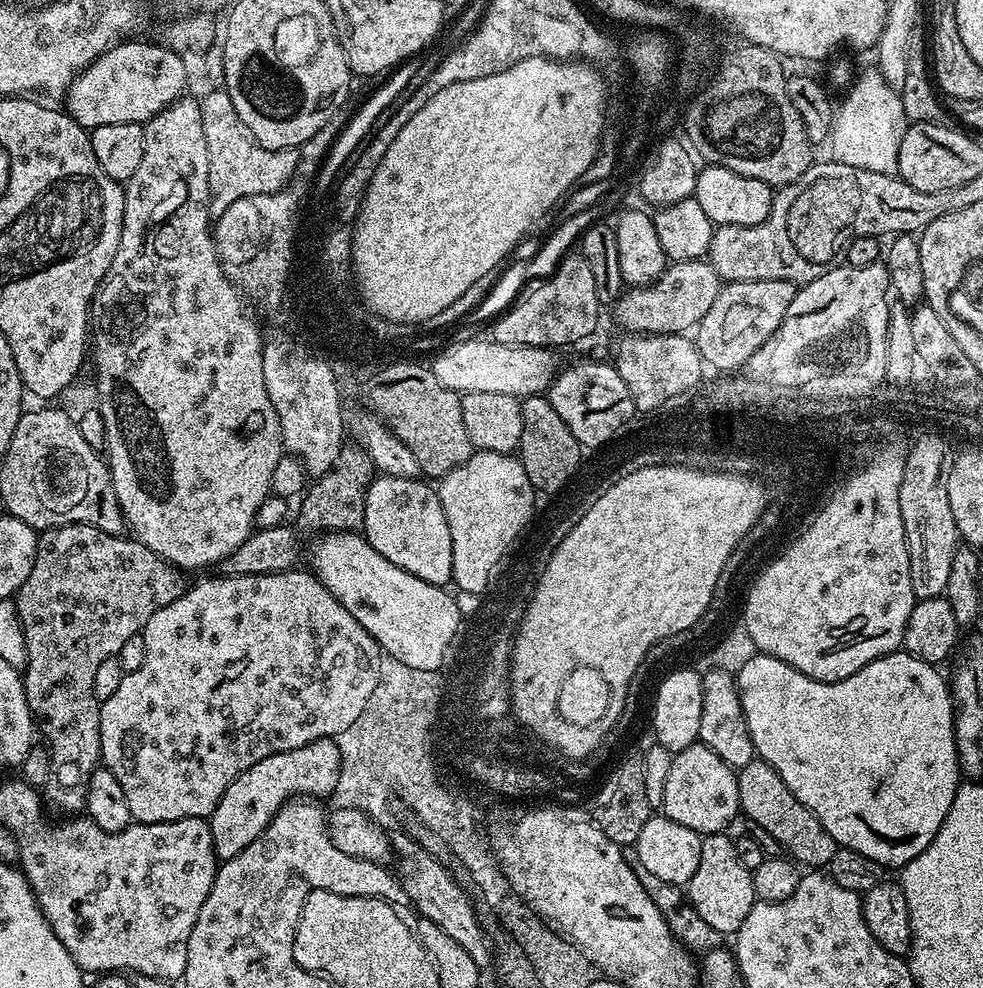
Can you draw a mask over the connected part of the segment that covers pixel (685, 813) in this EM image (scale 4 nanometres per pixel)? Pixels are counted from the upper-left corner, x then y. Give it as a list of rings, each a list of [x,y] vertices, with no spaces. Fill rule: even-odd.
[[[697,742],[686,746],[686,750],[675,753],[670,762],[663,815],[701,834],[724,832],[727,824],[740,812],[737,775],[737,769],[722,762],[722,758],[705,744]]]

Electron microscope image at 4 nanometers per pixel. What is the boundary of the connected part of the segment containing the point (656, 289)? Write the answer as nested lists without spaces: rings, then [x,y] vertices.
[[[707,259],[678,260],[669,263],[660,279],[652,284],[632,286],[620,293],[614,305],[616,320],[628,334],[675,336],[695,329],[696,325],[714,306],[722,287],[720,275]]]

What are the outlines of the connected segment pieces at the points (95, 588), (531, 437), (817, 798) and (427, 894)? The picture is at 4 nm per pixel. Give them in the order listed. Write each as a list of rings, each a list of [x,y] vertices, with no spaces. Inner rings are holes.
[[[66,524],[41,531],[36,542],[34,566],[26,582],[16,591],[14,603],[26,638],[28,662],[22,669],[26,702],[33,717],[44,731],[43,743],[50,758],[49,782],[44,787],[47,805],[64,814],[76,814],[87,805],[88,782],[101,763],[100,705],[92,693],[98,666],[111,656],[119,657],[122,645],[143,633],[146,622],[162,606],[170,606],[174,598],[183,594],[185,573],[167,564],[141,540],[127,535],[104,533],[88,524]]]
[[[537,394],[523,397],[520,405],[522,414],[522,438],[518,449],[518,459],[526,470],[533,489],[556,492],[576,472],[580,464],[582,445],[570,434],[570,426],[558,418],[558,410],[549,402],[547,395]]]
[[[897,650],[862,666],[850,678],[839,680],[831,684],[821,680],[809,680],[801,672],[797,672],[794,666],[782,662],[773,656],[755,654],[741,669],[734,674],[736,689],[740,695],[740,705],[746,718],[746,726],[750,730],[750,738],[756,747],[756,756],[764,760],[786,782],[786,786],[798,798],[800,804],[815,814],[822,822],[822,826],[833,836],[837,845],[841,848],[853,848],[858,854],[866,854],[866,858],[874,858],[885,869],[899,870],[926,846],[938,834],[946,813],[950,810],[950,802],[954,802],[956,789],[962,783],[960,771],[960,759],[956,753],[956,739],[954,738],[954,722],[956,717],[952,710],[952,694],[949,681],[940,673],[941,669],[935,664],[927,664],[918,658],[914,658],[909,652]]]
[[[393,835],[390,840],[391,847],[400,855],[400,872],[398,879],[400,885],[408,893],[411,907],[417,908],[420,916],[430,918],[434,926],[442,926],[481,970],[489,967],[488,944],[484,941],[484,932],[480,929],[480,920],[476,917],[476,908],[472,905],[472,900],[463,892],[461,881],[448,868],[444,869],[430,853],[424,848],[419,848],[408,836]]]

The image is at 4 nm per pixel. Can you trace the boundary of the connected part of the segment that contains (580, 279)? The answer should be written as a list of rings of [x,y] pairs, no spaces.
[[[568,254],[548,276],[528,281],[510,307],[491,321],[493,344],[530,346],[559,350],[563,344],[576,344],[596,328],[602,305],[590,271],[590,262],[582,254]]]

